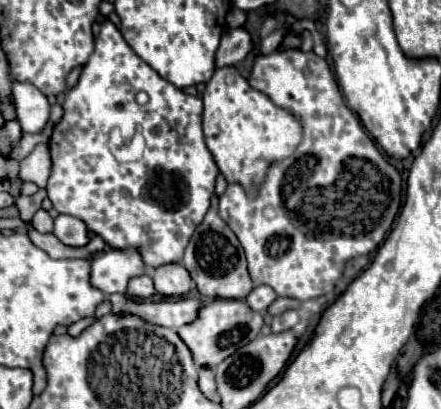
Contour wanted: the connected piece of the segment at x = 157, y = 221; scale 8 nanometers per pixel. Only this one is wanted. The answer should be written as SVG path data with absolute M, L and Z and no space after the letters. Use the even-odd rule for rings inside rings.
M104 21L96 39L96 49L84 65L78 85L66 93L62 107L64 117L54 127L48 143L52 151L52 173L46 191L54 209L84 221L86 229L100 235L112 249L138 249L146 267L156 269L166 263L182 263L182 253L210 207L214 181L218 177L218 167L204 143L200 97L186 95L170 85L170 81L162 79L130 49L130 45L126 45L114 23ZM140 91L148 95L148 103L144 105L136 101L136 93ZM136 125L142 127L146 151L140 161L120 163L108 149L108 133L112 127L134 133Z

